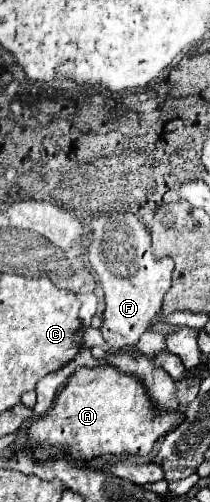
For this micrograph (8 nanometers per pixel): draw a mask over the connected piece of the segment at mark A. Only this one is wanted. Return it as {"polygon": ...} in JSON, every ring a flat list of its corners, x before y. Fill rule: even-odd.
{"polygon":[[113,365,77,369,67,385,57,393,53,407,29,423,29,437,45,437,41,451,65,451,75,461,91,461,103,455,147,457,153,443,181,423,179,411,149,411,145,387,137,377,119,373]]}

